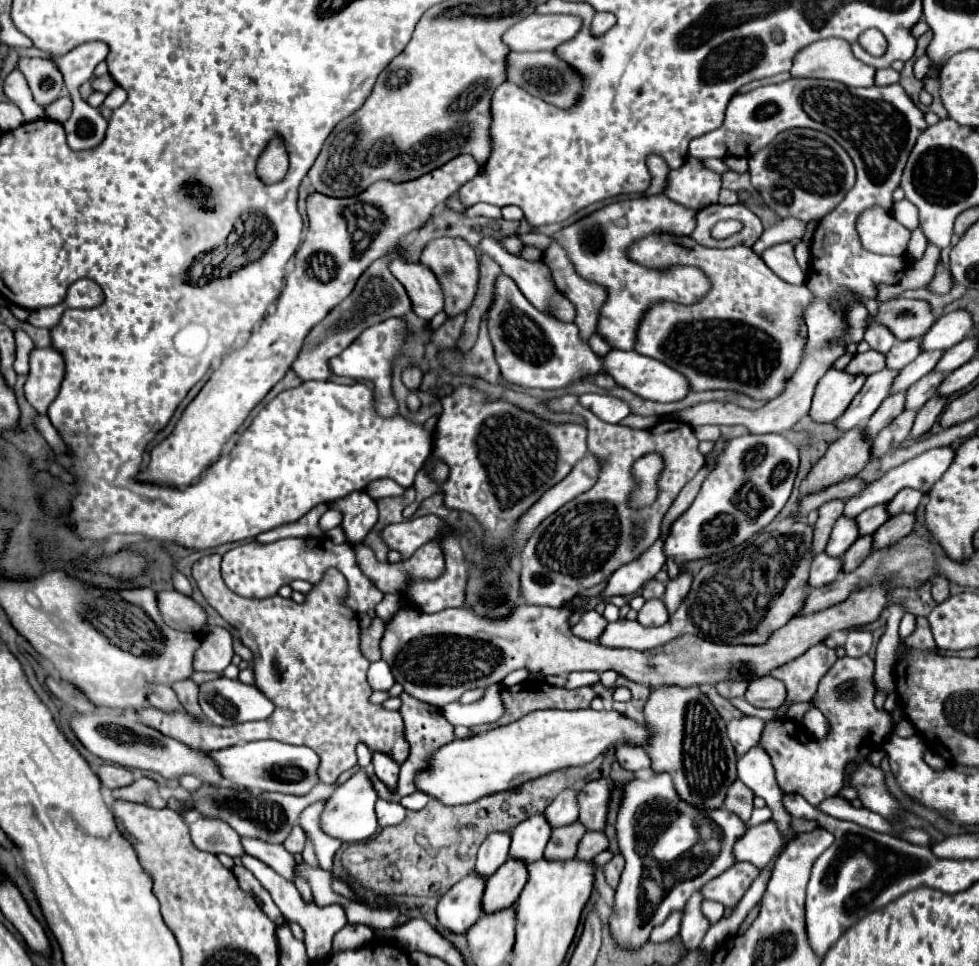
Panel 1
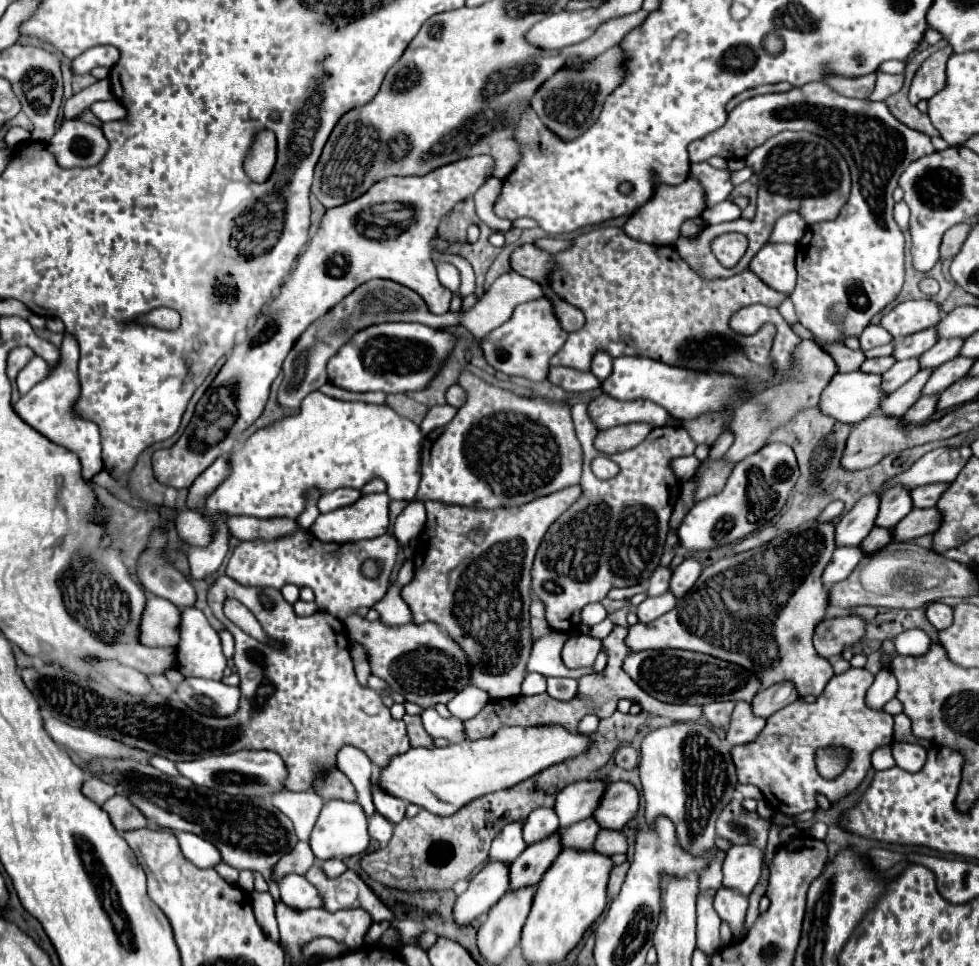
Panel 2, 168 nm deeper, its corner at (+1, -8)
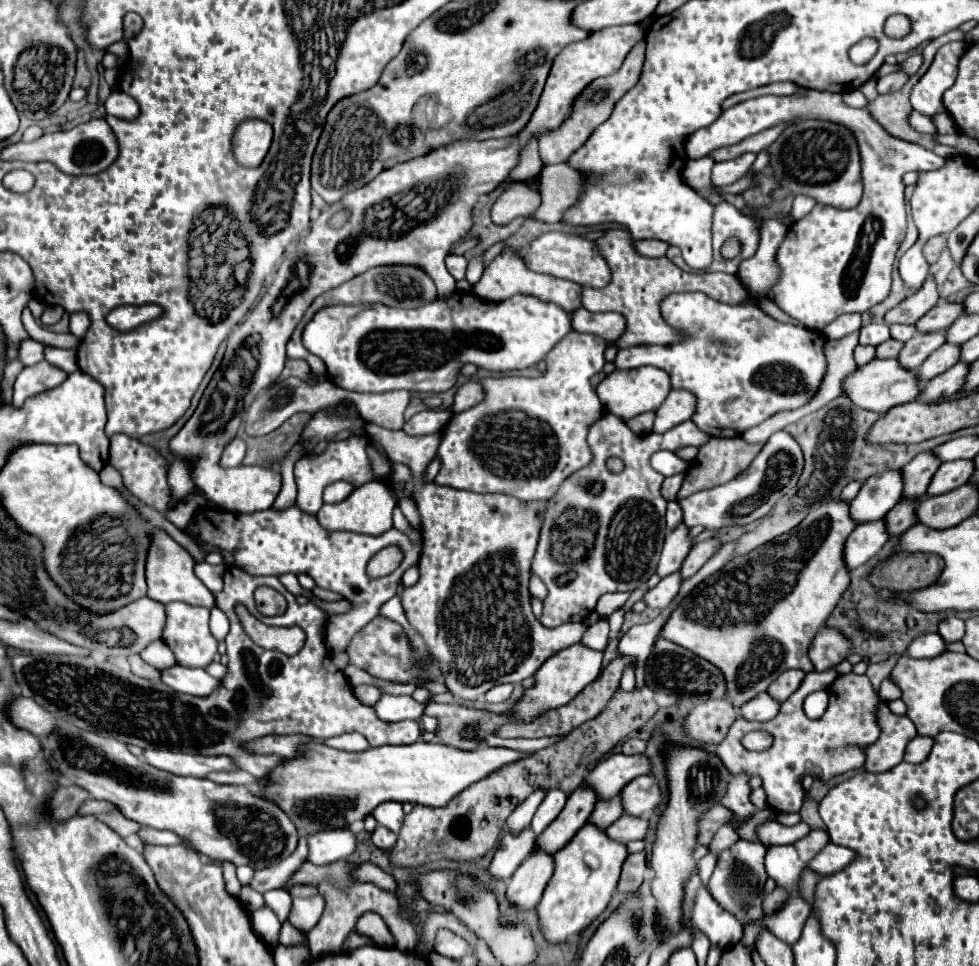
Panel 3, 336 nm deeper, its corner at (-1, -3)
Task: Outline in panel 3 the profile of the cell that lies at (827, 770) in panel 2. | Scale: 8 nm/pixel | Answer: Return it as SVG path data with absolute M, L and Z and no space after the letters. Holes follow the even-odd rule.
M887 702L879 704L877 726L881 728L879 740L867 750L867 772L887 772L903 760L907 742L917 734L913 722L907 716L897 716L889 710Z

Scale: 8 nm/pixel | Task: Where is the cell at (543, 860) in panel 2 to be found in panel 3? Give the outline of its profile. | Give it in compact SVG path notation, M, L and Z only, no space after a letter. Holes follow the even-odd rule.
M585 784L575 788L555 822L543 834L537 836L537 848L545 850L547 854L555 854L559 848L563 848L575 836L575 832L589 820L595 802L597 794L593 792L593 788Z

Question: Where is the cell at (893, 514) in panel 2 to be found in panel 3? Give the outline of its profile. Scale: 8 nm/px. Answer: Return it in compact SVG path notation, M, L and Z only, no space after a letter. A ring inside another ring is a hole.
M921 452L921 456L915 456L903 468L903 482L905 482L903 496L917 496L917 498L925 496L927 486L939 466L941 462L937 460L937 456L933 456L933 452Z

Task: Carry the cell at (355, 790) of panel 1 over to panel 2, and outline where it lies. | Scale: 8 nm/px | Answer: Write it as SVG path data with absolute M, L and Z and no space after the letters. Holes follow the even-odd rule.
M331 799L325 803L325 807L321 809L321 815L315 823L315 829L311 833L311 849L315 853L317 859L325 861L331 857L343 859L343 857L351 857L351 855L359 855L367 849L369 845L369 833L367 833L367 815L361 809L359 803L349 803L343 799Z

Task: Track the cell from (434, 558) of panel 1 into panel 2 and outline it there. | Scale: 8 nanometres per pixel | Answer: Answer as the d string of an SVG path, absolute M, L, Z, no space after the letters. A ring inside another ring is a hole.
M571 485L559 493L535 499L521 507L507 509L469 509L459 505L445 505L427 501L427 523L419 535L419 543L427 543L423 555L415 553L415 575L411 583L401 589L403 601L413 611L413 623L435 621L471 655L475 663L471 671L471 683L487 691L493 699L517 697L521 693L521 681L525 677L525 665L531 653L531 631L529 631L529 605L531 605L531 565L535 551L549 529L549 525L571 507L581 495L581 485ZM455 599L461 599L461 623L455 617ZM465 613L469 615L469 629L463 625Z

